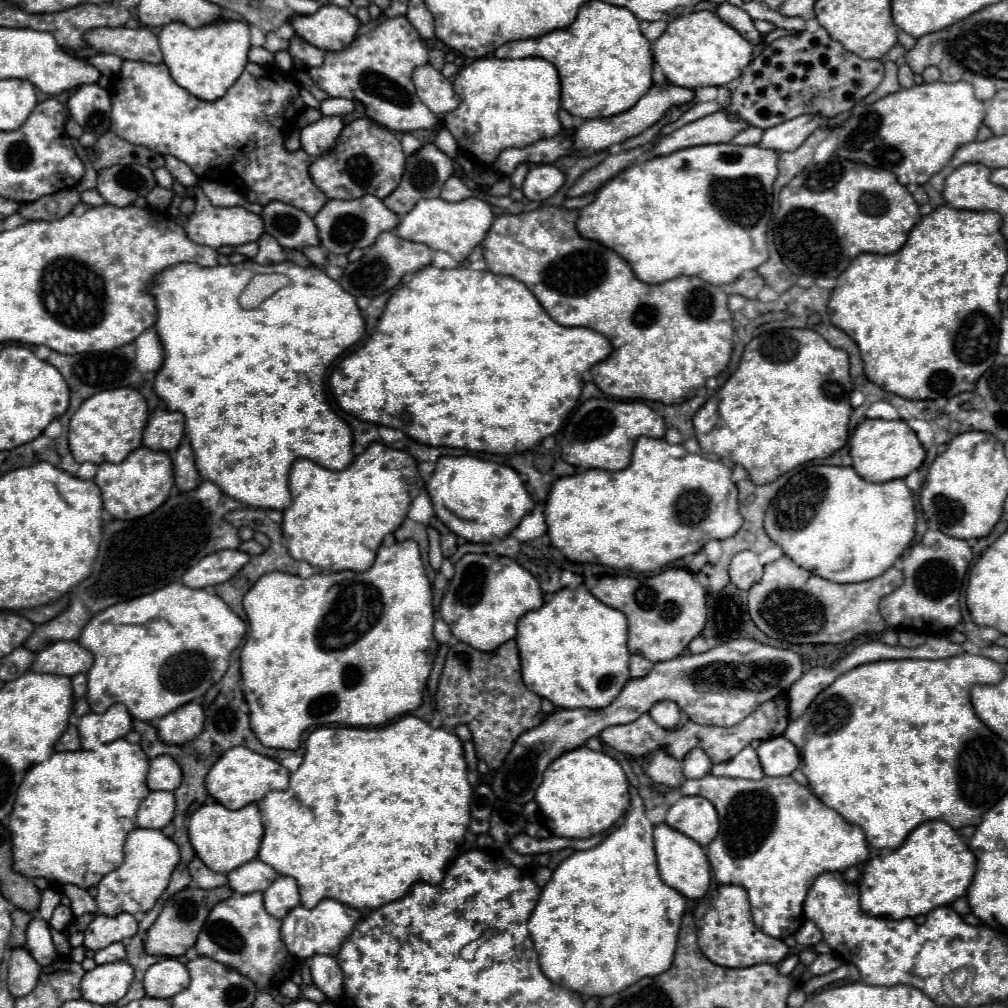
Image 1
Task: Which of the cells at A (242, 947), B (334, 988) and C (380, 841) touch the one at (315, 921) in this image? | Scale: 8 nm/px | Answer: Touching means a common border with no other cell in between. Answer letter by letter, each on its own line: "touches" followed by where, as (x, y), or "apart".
A: touches (285, 944)
B: touches (322, 953)
C: touches (337, 901)

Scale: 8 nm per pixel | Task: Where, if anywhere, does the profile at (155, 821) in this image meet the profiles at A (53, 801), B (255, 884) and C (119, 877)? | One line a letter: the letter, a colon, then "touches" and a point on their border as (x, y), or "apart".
A: touches (138, 808)
B: apart
C: touches (150, 828)

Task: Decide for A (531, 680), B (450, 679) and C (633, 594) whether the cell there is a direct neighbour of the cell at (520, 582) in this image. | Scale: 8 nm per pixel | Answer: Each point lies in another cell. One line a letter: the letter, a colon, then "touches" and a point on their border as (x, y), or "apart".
A: touches (526, 613)
B: touches (481, 650)
C: apart

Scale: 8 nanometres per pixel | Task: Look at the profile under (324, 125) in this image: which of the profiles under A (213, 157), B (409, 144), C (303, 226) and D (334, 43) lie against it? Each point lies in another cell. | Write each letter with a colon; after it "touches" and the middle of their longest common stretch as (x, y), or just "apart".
A: touches (307, 153)
B: apart
C: apart
D: apart

